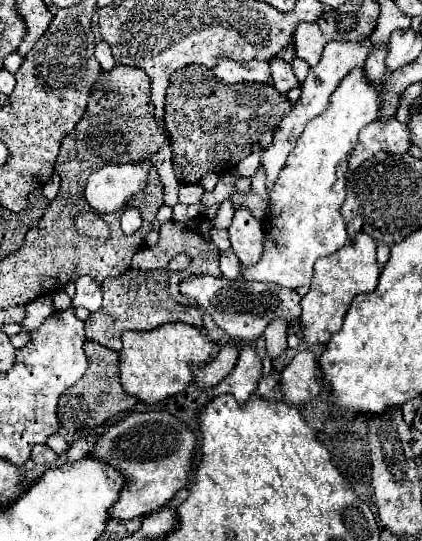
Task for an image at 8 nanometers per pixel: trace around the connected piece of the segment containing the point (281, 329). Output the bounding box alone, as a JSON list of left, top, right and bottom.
[265,320,289,358]

